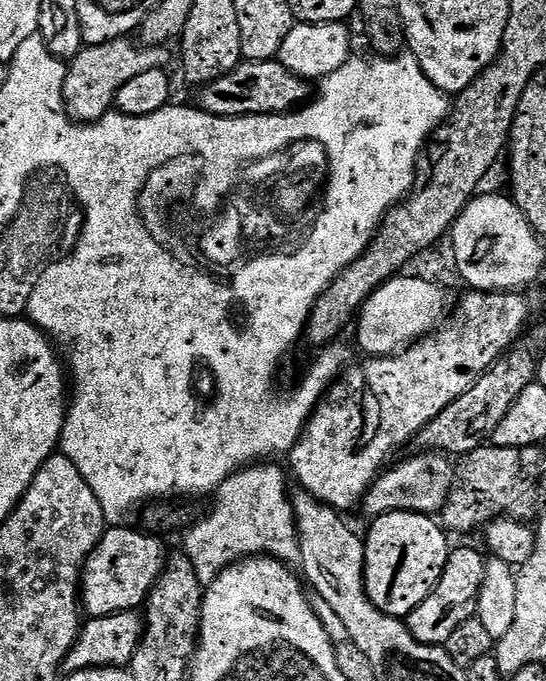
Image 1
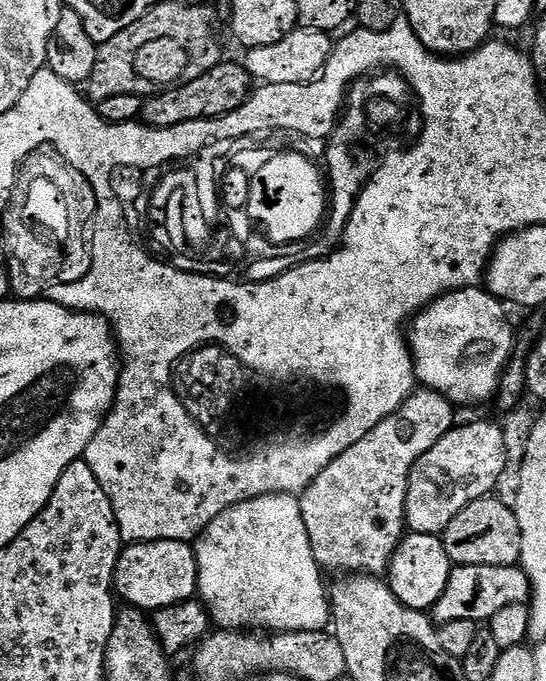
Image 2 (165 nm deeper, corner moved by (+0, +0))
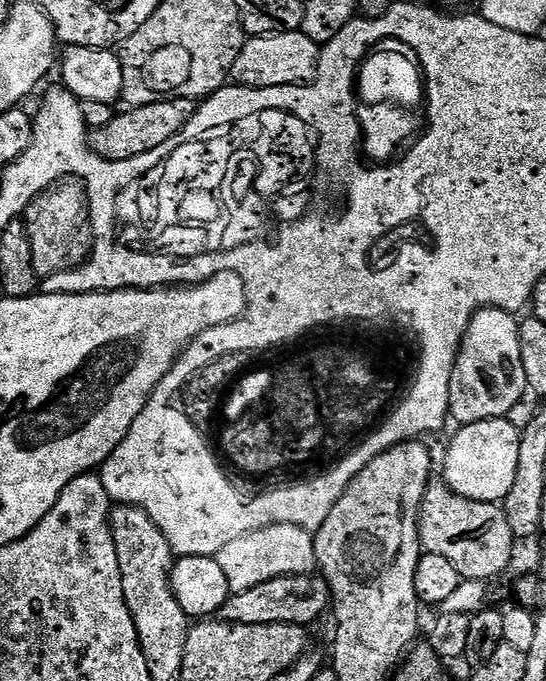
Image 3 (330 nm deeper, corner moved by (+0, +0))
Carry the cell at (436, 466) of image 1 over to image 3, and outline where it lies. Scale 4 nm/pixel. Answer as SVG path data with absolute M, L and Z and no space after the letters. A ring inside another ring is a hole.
M499 416L493 420L483 420L457 427L456 437L448 444L448 453L444 456L443 483L451 492L467 500L477 500L494 504L503 502L510 494L510 486L514 486L514 477L518 474L518 446L520 445L519 427L511 424L511 419Z

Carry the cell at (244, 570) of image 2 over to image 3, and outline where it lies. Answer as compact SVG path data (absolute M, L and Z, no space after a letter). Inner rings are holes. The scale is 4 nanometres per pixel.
M275 524L260 531L248 532L242 538L227 543L219 552L217 560L226 576L229 589L233 593L238 593L252 586L261 585L270 578L311 573L316 562L314 540L315 537L309 529L289 524Z

